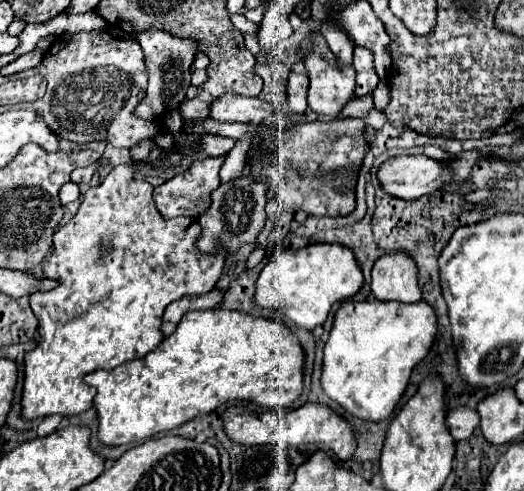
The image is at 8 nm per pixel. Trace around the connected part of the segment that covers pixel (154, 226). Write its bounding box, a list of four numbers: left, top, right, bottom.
[21,167,225,421]

